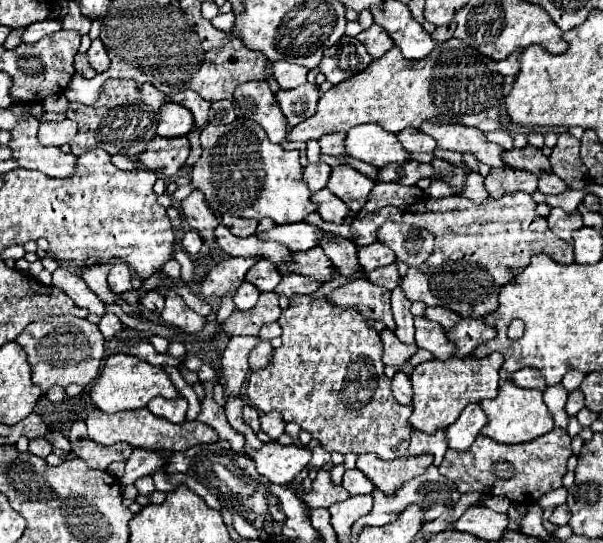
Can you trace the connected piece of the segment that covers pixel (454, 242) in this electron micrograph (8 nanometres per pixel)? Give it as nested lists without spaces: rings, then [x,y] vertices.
[[[509,194],[501,200],[489,198],[487,204],[475,204],[463,196],[449,196],[449,198],[425,198],[403,212],[403,222],[415,228],[427,226],[427,230],[435,236],[435,248],[427,258],[425,266],[409,268],[405,278],[401,278],[401,290],[411,302],[425,302],[427,306],[443,306],[449,308],[463,318],[483,318],[495,312],[499,290],[511,282],[531,260],[535,254],[547,254],[559,264],[573,264],[573,246],[557,238],[549,228],[545,218],[535,216],[535,202],[529,194]]]

